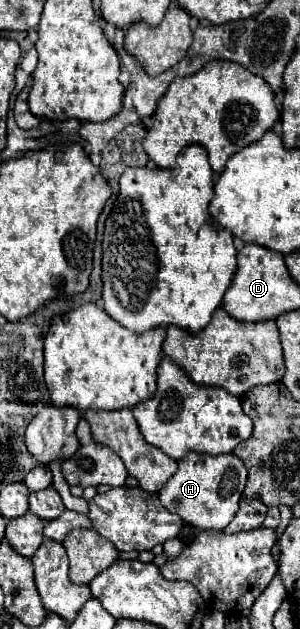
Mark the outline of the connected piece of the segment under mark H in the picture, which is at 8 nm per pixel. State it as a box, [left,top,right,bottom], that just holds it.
[158,452,248,530]

